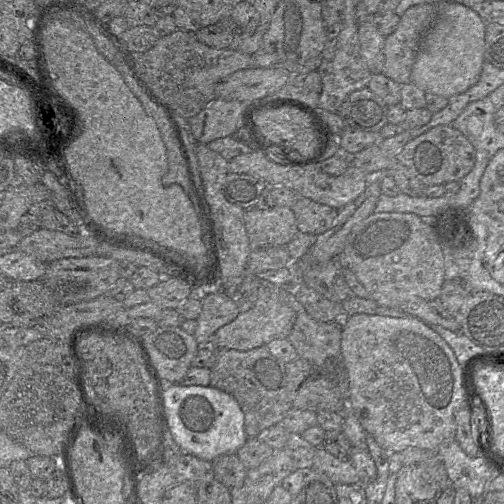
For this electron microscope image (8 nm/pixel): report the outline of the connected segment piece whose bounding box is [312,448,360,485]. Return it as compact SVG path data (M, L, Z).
M316 448L312 469L322 472L334 484L359 484L360 478L350 460L341 460L323 448Z

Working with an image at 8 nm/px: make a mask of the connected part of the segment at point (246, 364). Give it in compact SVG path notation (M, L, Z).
M266 345L248 351L218 349L218 359L211 369L210 386L231 394L238 401L245 416L244 429L248 438L257 438L263 430L280 423L292 408L287 389L285 364L273 356Z

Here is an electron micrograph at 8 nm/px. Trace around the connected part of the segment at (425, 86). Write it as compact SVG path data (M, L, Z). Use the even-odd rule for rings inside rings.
M456 2L436 4L436 19L424 35L410 81L425 93L450 98L467 91L478 80L485 61L486 23L477 12Z

